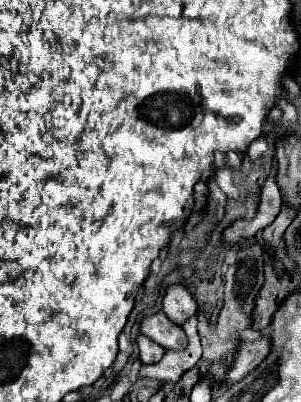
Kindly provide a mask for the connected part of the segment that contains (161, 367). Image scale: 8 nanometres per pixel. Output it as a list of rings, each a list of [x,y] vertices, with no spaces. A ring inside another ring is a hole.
[[[188,319],[184,325],[184,331],[188,335],[188,347],[184,351],[166,351],[166,355],[162,357],[160,363],[156,365],[142,365],[140,369],[140,377],[150,377],[150,379],[158,379],[158,381],[170,381],[176,383],[188,369],[192,369],[200,355],[202,355],[202,347],[200,347],[200,337],[198,337],[198,319]]]

